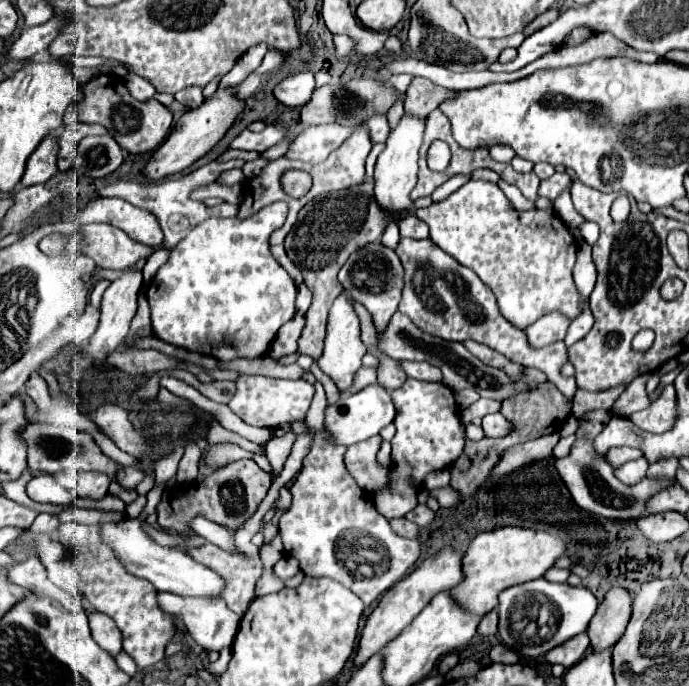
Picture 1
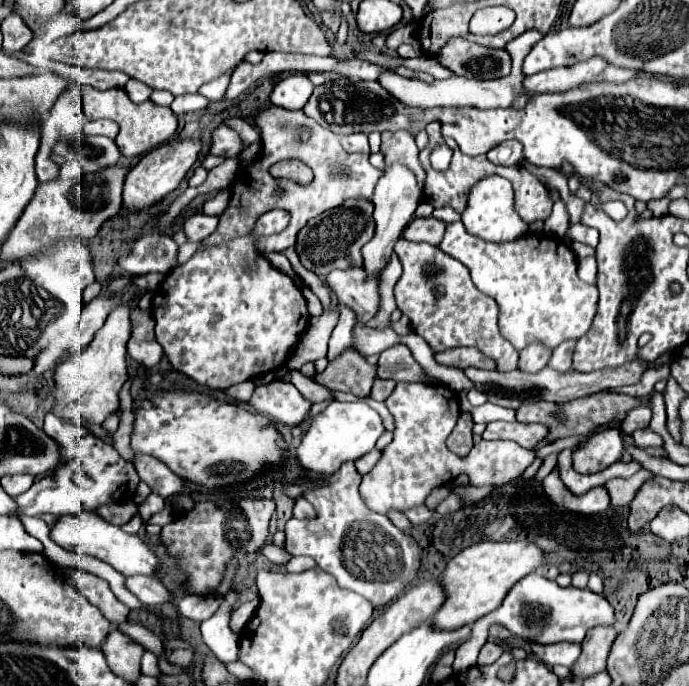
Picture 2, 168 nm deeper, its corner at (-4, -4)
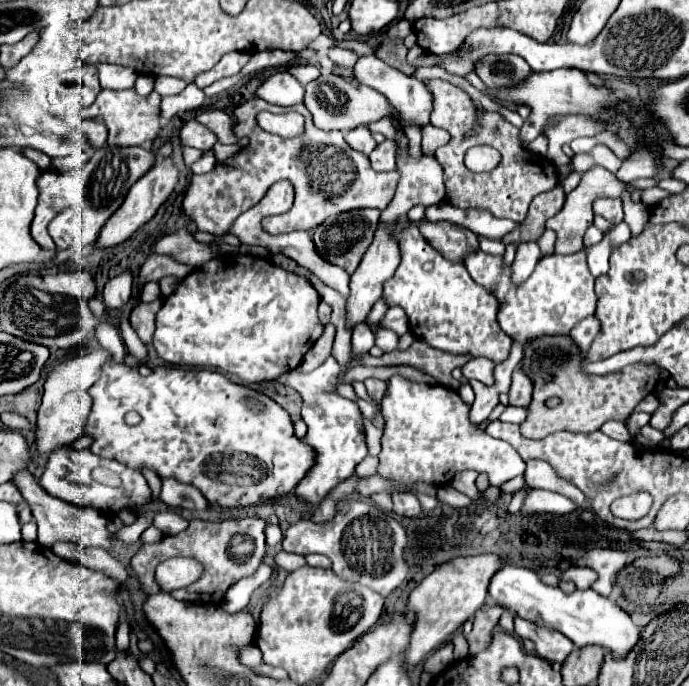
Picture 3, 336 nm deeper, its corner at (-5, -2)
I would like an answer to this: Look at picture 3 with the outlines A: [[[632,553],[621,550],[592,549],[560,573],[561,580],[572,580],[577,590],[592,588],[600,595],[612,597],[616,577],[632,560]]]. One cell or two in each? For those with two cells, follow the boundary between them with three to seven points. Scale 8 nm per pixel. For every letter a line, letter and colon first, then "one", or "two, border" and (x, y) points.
A: two, border (573, 563), (587, 566), (596, 573), (595, 581), (591, 587)

